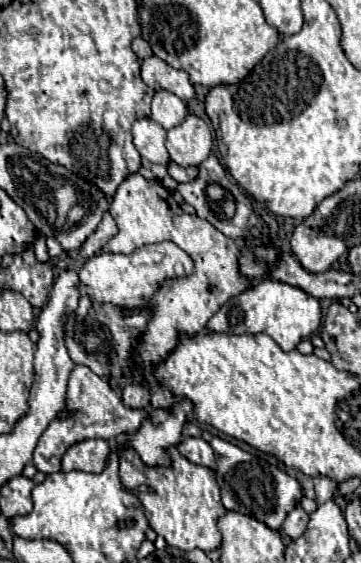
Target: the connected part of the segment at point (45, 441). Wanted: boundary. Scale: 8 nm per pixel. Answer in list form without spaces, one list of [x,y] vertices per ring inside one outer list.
[[[76,365],[70,381],[68,381],[68,395],[66,395],[66,409],[68,417],[66,419],[54,419],[48,429],[42,433],[38,439],[38,445],[34,449],[34,467],[46,475],[58,473],[62,455],[66,449],[78,441],[90,439],[90,437],[106,437],[106,441],[114,439],[126,439],[126,435],[134,435],[138,427],[150,417],[146,409],[128,409],[124,407],[122,399],[112,391],[110,383],[94,375],[88,367]]]

